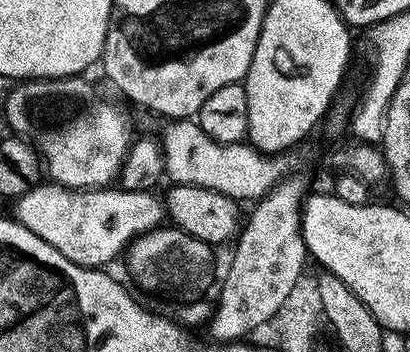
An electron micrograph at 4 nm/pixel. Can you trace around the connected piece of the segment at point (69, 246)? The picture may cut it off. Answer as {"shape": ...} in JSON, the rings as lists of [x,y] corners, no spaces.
{"shape":[[[43,183],[31,189],[18,199],[19,214],[17,220],[33,235],[45,239],[49,247],[61,251],[65,259],[77,263],[86,269],[106,270],[119,256],[128,252],[129,246],[139,238],[160,228],[165,221],[165,205],[154,197],[154,192],[124,192],[119,187],[105,189],[66,189],[64,185]]]}

